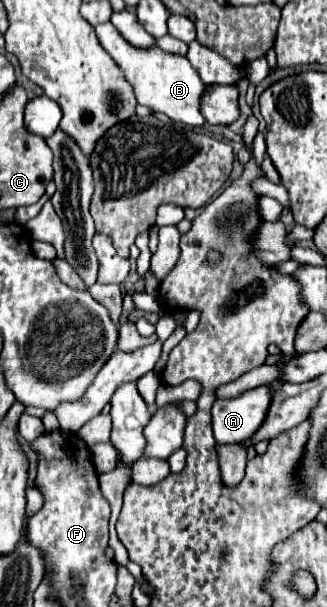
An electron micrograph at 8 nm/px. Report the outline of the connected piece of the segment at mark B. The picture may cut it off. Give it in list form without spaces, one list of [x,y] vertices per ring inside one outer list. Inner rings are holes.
[[[111,22],[95,26],[95,32],[97,32],[101,46],[109,52],[109,56],[117,62],[117,66],[125,72],[125,78],[135,88],[135,96],[137,96],[139,104],[149,106],[155,112],[163,112],[171,120],[183,122],[193,128],[203,126],[207,122],[199,110],[199,102],[201,102],[201,96],[207,86],[203,84],[203,80],[199,78],[199,72],[191,66],[191,62],[185,56],[163,52],[157,46],[151,50],[133,48],[131,44],[127,44],[123,40],[123,36],[115,30],[115,26]]]

